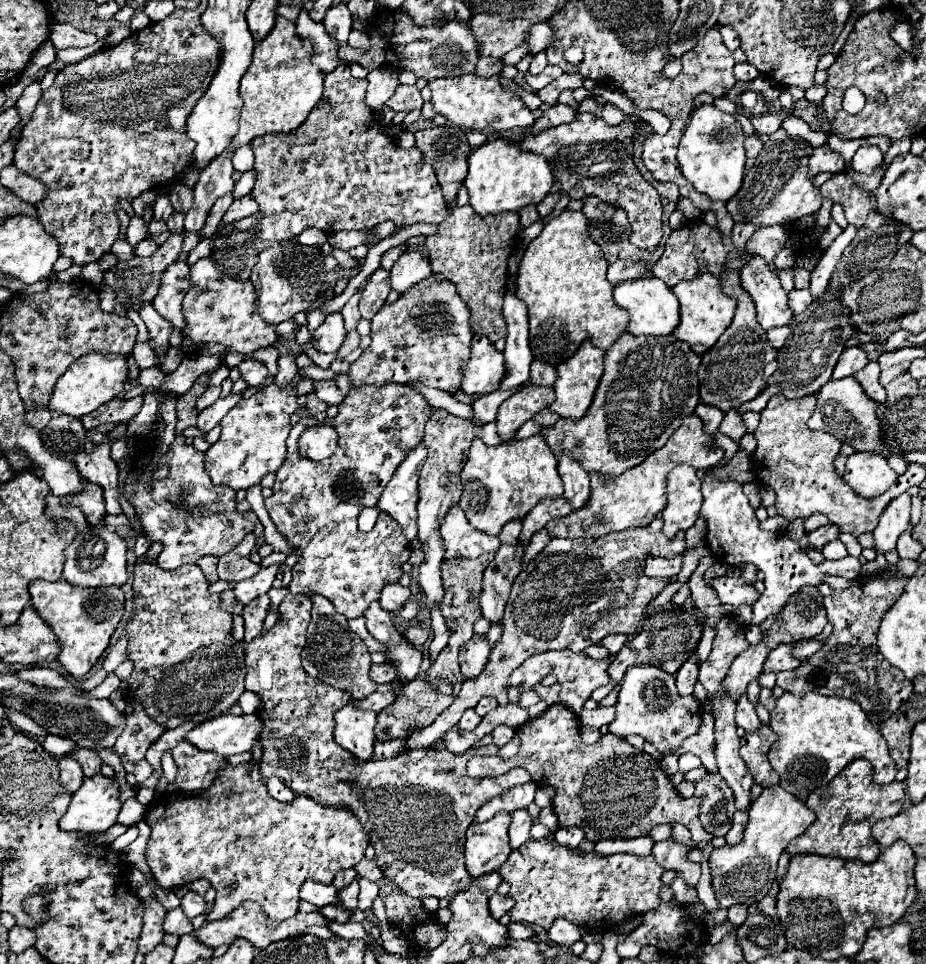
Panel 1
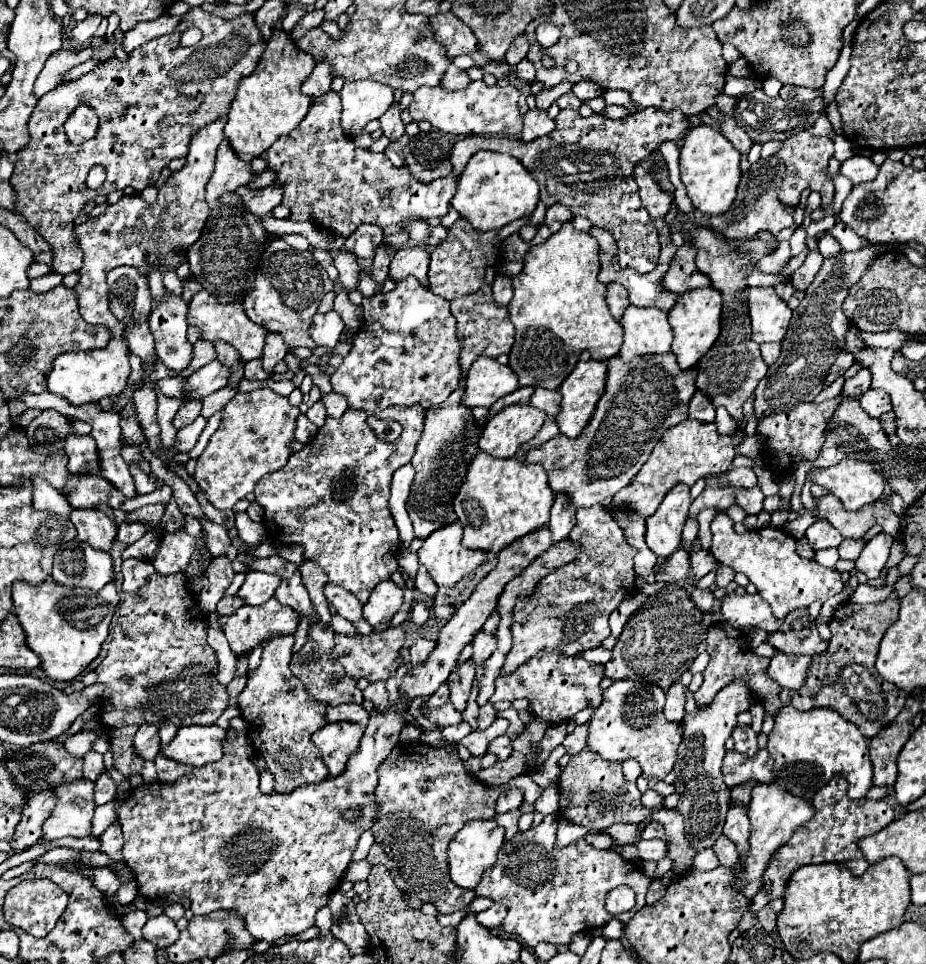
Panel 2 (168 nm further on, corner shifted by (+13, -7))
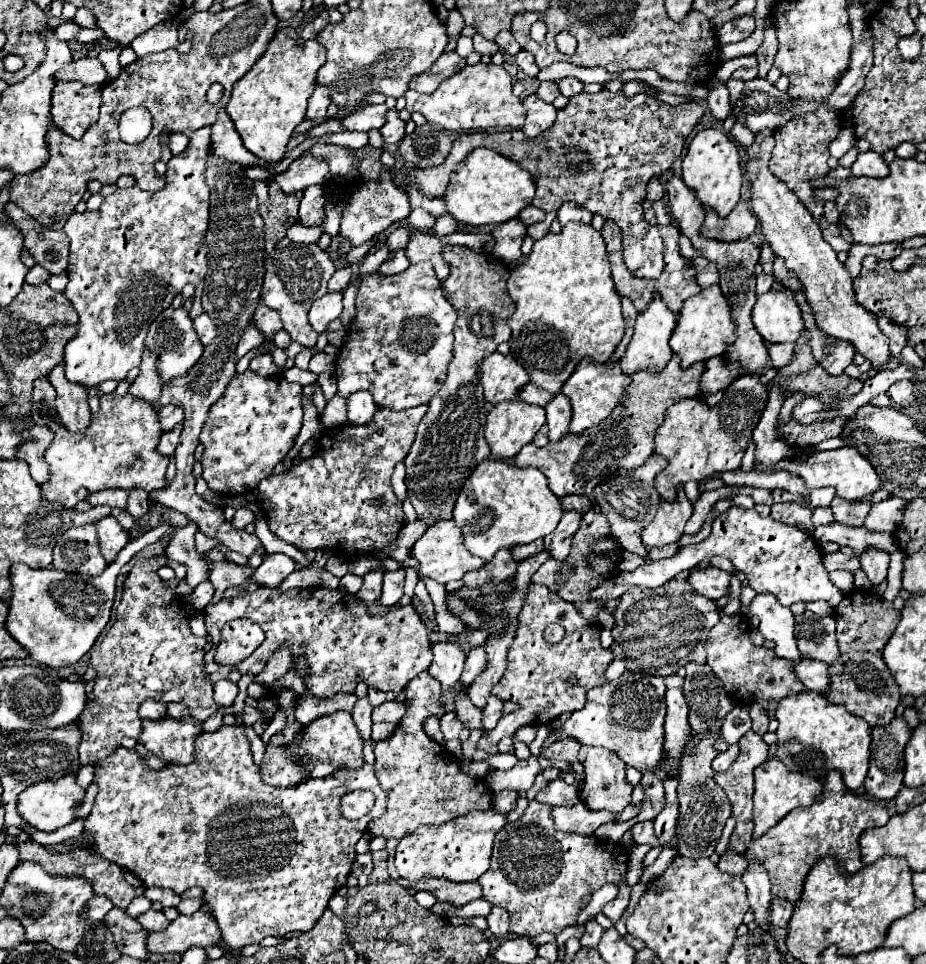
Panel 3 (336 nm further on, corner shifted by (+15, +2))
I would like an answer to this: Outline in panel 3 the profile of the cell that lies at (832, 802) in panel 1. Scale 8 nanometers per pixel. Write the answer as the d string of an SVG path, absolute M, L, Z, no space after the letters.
M832 770L826 776L822 796L808 808L792 810L784 820L780 820L772 830L768 830L762 838L752 840L746 850L748 858L762 862L762 866L770 874L772 894L778 898L786 898L796 902L800 898L804 874L812 868L812 864L824 856L838 858L848 872L856 872L862 868L858 836L866 828L884 826L890 818L890 812L884 804L876 800L868 800L852 790L848 790L842 782L842 774Z

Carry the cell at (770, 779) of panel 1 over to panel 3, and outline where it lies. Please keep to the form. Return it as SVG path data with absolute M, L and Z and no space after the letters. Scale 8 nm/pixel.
M732 744L726 752L720 752L720 754L712 760L712 768L714 768L716 772L724 772L724 770L728 770L728 766L736 760L736 756L738 756L738 744Z

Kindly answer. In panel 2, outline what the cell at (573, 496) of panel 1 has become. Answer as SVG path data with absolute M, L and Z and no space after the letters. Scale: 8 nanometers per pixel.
M556 495L556 501L550 511L550 531L552 531L552 543L560 543L568 539L572 527L576 525L576 507L570 505L566 495Z

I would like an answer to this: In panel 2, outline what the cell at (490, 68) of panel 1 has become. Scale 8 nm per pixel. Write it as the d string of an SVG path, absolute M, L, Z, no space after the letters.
M450 65L450 67L446 69L446 75L442 77L440 87L446 89L446 91L458 91L458 89L466 89L468 83L470 83L468 73L462 71L462 69L458 69L456 65Z

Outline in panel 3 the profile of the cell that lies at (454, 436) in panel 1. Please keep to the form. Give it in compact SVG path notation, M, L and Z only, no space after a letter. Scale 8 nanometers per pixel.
M444 246L442 258L450 264L450 274L442 282L442 290L458 312L454 326L454 360L450 362L442 392L428 404L428 412L418 424L416 440L404 458L408 500L426 526L432 526L438 518L452 518L454 502L464 480L490 456L490 446L484 438L484 396L480 384L474 384L476 366L480 358L496 352L498 344L510 340L512 330L508 318L514 312L514 302L506 292L510 270L500 266L492 254L478 254L464 246Z

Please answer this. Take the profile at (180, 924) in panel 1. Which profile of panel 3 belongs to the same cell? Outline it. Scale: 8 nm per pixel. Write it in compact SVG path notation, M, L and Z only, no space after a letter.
M148 910L144 914L138 916L138 922L148 930L148 932L160 932L160 930L166 930L170 920L164 916L164 912L158 912L158 910Z

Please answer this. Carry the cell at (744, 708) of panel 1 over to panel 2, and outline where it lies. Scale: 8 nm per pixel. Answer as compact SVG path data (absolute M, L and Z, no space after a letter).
M734 727L732 737L740 753L748 757L754 757L758 753L758 735L752 731L752 727Z

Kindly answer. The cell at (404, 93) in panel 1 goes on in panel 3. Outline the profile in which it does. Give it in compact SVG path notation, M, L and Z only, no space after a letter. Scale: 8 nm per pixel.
M396 108L386 112L386 124L380 128L380 134L386 144L398 144L404 138L404 122L400 120Z

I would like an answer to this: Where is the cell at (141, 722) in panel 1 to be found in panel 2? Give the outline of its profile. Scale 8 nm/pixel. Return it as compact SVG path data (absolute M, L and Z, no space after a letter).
M142 725L134 737L134 747L136 753L142 759L154 759L160 751L160 735L158 735L158 727L154 725Z

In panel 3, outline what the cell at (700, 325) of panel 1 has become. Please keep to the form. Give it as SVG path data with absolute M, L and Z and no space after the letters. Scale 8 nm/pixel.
M712 284L710 288L704 288L700 294L684 300L682 312L676 314L676 328L670 338L670 348L680 354L682 368L692 366L694 362L706 362L714 356L724 354L726 346L732 344L736 338L732 330L732 318L726 304L726 298L720 292L718 284Z

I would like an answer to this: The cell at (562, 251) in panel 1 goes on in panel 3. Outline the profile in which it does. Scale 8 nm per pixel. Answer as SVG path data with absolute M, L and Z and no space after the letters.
M568 222L560 234L546 234L544 238L536 240L534 246L532 246L532 252L530 256L526 258L524 264L516 266L512 272L510 272L510 278L508 278L508 294L510 298L514 300L516 304L516 312L510 316L510 328L512 328L512 340L510 340L510 352L512 356L516 358L516 362L530 374L530 382L538 388L544 388L552 394L560 392L564 382L568 380L568 376L572 374L572 370L576 368L576 364L584 358L584 356L590 356L594 358L596 362L608 362L610 356L614 354L616 346L620 344L622 336L624 336L624 318L622 318L622 312L620 312L620 294L616 292L614 288L614 282L612 282L612 276L610 276L610 262L608 262L608 252L606 252L606 244L602 240L602 234L598 230L594 230L590 224L582 224L582 222Z

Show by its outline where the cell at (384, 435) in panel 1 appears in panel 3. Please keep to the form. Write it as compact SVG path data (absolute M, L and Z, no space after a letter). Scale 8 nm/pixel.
M426 406L408 408L408 410L388 410L378 408L374 418L362 426L344 424L338 428L324 430L318 440L318 450L310 456L294 464L288 472L272 474L258 484L258 508L262 510L270 530L296 546L298 550L328 550L346 560L354 560L366 556L370 552L384 550L390 542L396 540L400 528L404 526L402 504L396 500L390 476L394 466L406 458L414 438L416 428L422 416L426 414Z

